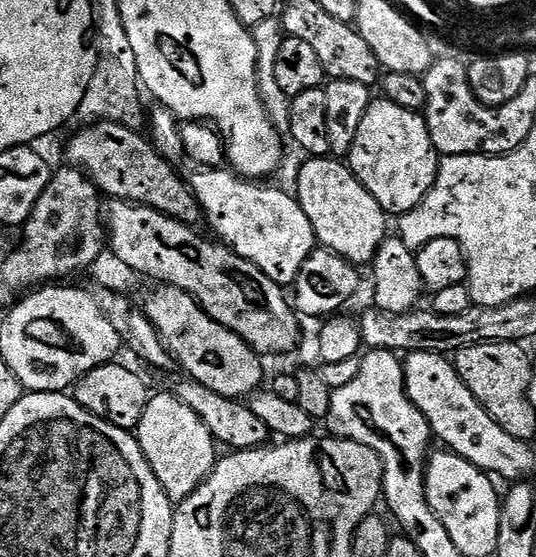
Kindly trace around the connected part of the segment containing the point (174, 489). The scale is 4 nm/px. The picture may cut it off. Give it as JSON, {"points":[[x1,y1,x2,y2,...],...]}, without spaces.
{"points":[[171,392,148,397,137,437,149,468,153,468,153,476,157,476,161,488,175,504,184,502,211,475,217,461,215,437,205,428,201,416]]}

